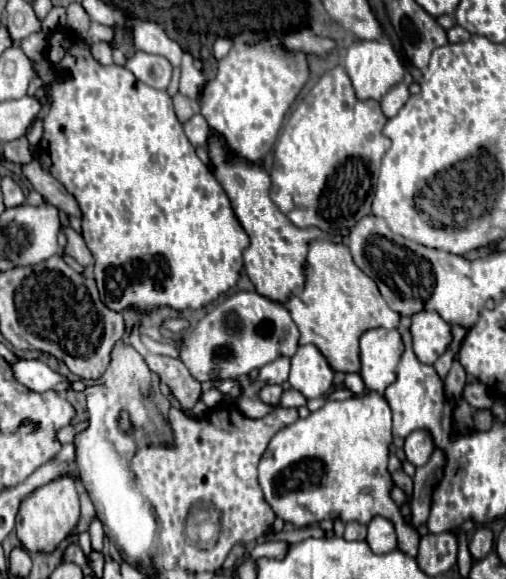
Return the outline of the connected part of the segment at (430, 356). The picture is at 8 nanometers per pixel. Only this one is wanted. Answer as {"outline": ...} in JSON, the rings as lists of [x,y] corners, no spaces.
{"outline":[[[417,312],[411,316],[413,350],[419,362],[433,364],[453,342],[451,326],[437,312]]]}

